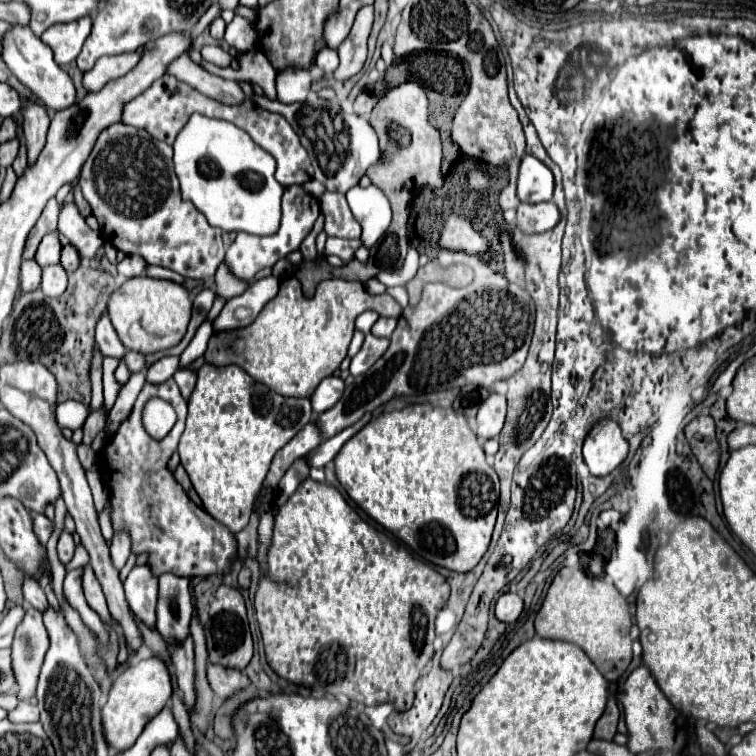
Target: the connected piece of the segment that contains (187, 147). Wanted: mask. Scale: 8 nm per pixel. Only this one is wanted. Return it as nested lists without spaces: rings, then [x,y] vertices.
[[[192,115],[174,141],[174,165],[182,199],[192,201],[210,225],[222,231],[272,235],[280,227],[280,197],[284,187],[274,179],[276,161],[236,125]]]

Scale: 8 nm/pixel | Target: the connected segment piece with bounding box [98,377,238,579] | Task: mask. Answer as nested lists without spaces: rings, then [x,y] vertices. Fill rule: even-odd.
[[[170,377],[164,383],[152,385],[144,383],[130,415],[120,423],[112,439],[98,453],[100,465],[106,467],[108,473],[102,473],[102,479],[110,493],[112,503],[112,529],[114,533],[126,531],[132,539],[130,551],[134,555],[148,553],[146,565],[152,569],[152,575],[174,573],[178,577],[210,577],[210,575],[230,575],[232,565],[238,559],[238,541],[234,533],[212,519],[202,507],[194,505],[188,499],[182,485],[176,481],[174,473],[168,469],[168,461],[178,447],[178,439],[184,431],[186,419],[186,399],[180,395],[176,381]],[[150,397],[160,397],[168,401],[178,421],[174,429],[162,439],[152,439],[140,419],[142,407]]]

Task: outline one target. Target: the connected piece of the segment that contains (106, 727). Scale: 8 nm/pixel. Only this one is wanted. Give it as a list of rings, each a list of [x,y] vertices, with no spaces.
[[[158,657],[142,659],[128,669],[124,669],[114,681],[108,693],[108,701],[102,707],[102,731],[108,747],[114,751],[126,751],[144,729],[146,721],[150,721],[170,699],[172,685],[166,665]]]

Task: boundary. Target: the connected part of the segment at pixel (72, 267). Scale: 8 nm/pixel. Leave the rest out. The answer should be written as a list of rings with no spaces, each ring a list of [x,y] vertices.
[[[62,245],[62,251],[60,251],[60,265],[72,273],[78,269],[80,265],[80,257],[78,257],[78,251],[72,247],[72,245]]]

